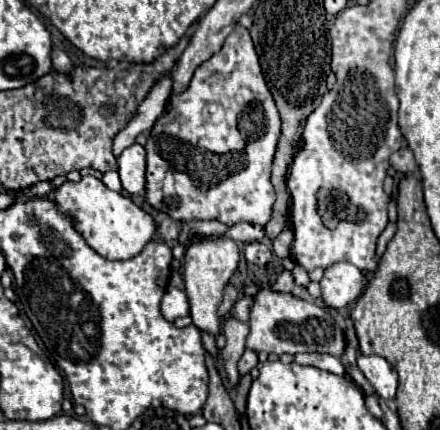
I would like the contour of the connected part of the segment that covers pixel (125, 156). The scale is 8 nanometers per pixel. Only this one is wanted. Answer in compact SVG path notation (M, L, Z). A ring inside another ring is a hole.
M132 144L122 150L118 158L118 174L122 180L124 192L130 196L142 196L144 194L144 170L146 170L146 152L144 146Z

